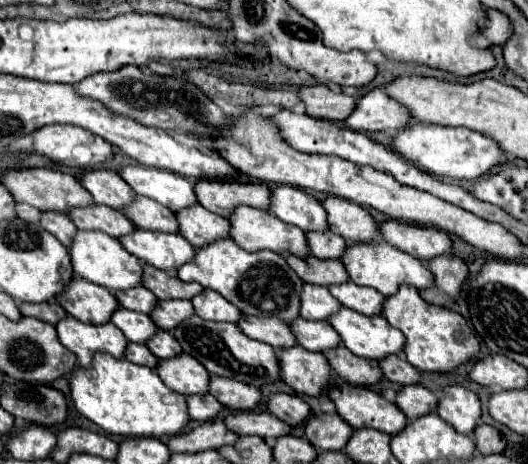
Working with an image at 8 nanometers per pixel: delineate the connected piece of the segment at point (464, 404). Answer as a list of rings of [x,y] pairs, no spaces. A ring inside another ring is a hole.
[[[456,384],[442,388],[442,398],[438,400],[436,414],[452,424],[460,434],[472,434],[474,426],[480,420],[482,408],[478,396],[472,390]]]

